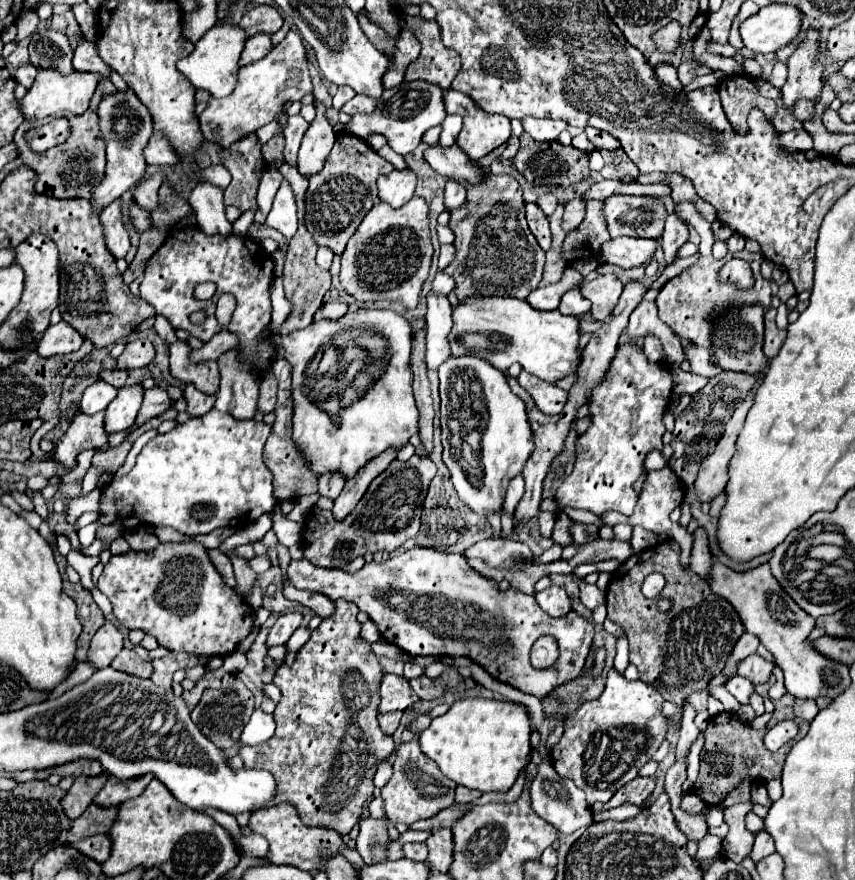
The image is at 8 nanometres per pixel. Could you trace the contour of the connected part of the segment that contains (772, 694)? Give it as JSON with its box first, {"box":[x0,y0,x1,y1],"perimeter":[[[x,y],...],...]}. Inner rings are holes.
{"box":[769,666,786,700],"perimeter":[[[774,666],[773,674],[776,676],[776,683],[769,690],[769,697],[773,700],[781,698],[786,693],[786,688],[784,686],[784,677],[782,670],[777,666]]]}

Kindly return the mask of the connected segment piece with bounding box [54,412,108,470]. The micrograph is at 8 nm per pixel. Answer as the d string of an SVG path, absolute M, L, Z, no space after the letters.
M80 412L60 438L54 450L54 460L62 464L62 468L72 470L76 466L76 456L82 450L102 448L106 442L108 436L104 436L104 412L92 416Z

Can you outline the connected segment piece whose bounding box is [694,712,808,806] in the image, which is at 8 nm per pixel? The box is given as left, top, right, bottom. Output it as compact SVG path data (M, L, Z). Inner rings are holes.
M718 714L716 718L710 720L708 728L706 728L706 744L704 744L704 752L702 752L702 764L700 764L700 774L698 774L698 780L694 784L694 794L700 796L708 806L718 806L722 804L722 800L726 798L728 790L736 788L740 784L740 780L744 780L746 776L754 778L754 782L768 782L770 778L780 778L782 774L782 766L784 766L784 758L786 754L790 752L792 744L802 738L808 730L808 724L800 722L800 734L784 744L778 752L770 752L766 750L762 738L764 738L764 732L762 730L756 730L752 728L750 724L744 724L736 714ZM746 758L754 760L754 766L748 770L746 768Z

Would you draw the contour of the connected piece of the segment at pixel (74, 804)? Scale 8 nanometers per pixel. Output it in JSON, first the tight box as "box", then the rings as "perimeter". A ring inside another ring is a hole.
{"box":[62,774,108,818],"perimeter":[[[100,774],[94,778],[88,776],[80,776],[74,780],[72,788],[66,792],[66,796],[62,798],[62,808],[68,814],[68,818],[78,818],[92,802],[92,798],[100,792],[100,788],[104,786],[104,782],[108,780],[108,774]]]}

